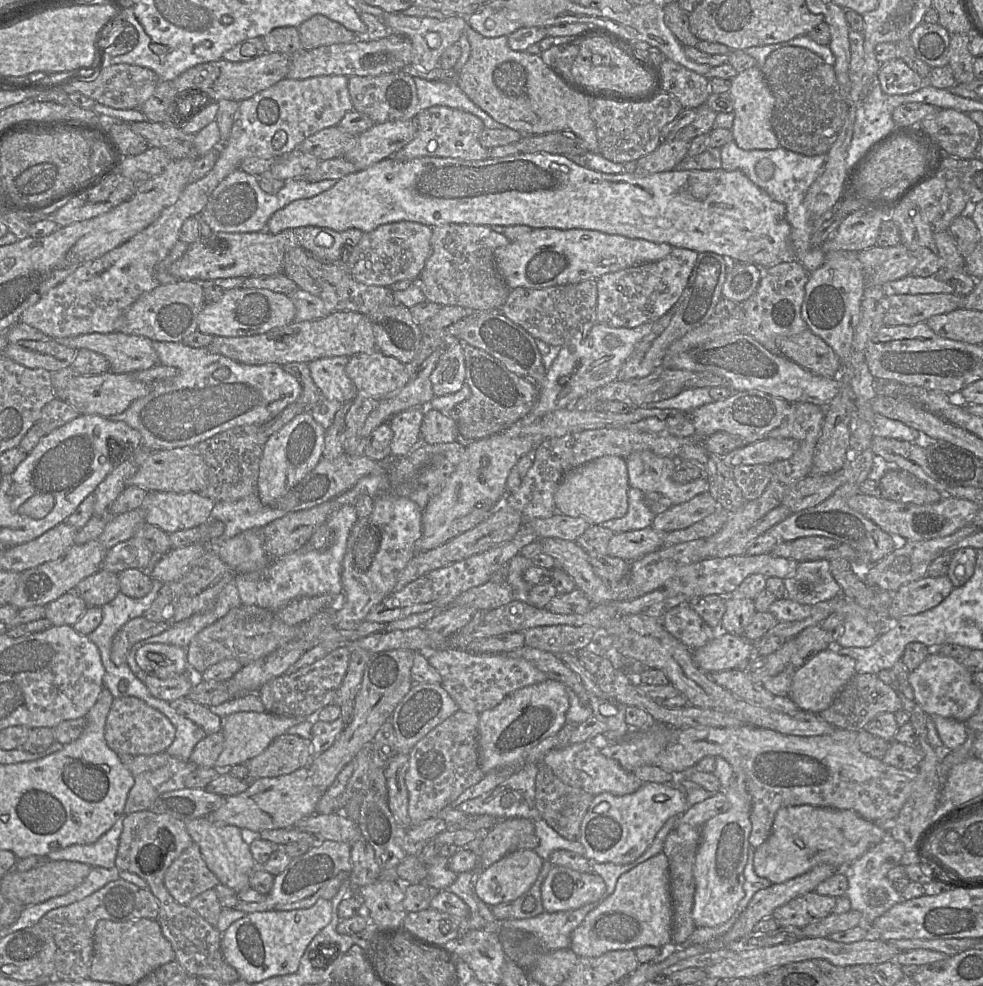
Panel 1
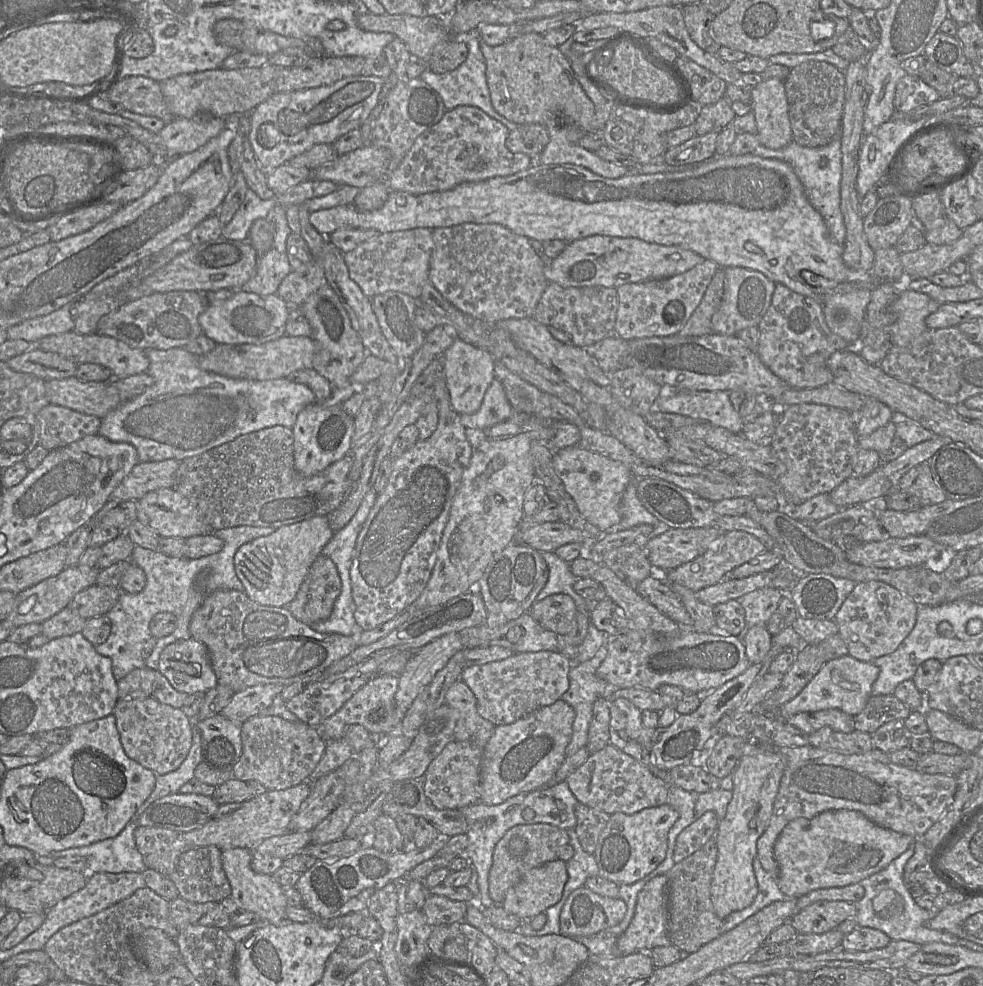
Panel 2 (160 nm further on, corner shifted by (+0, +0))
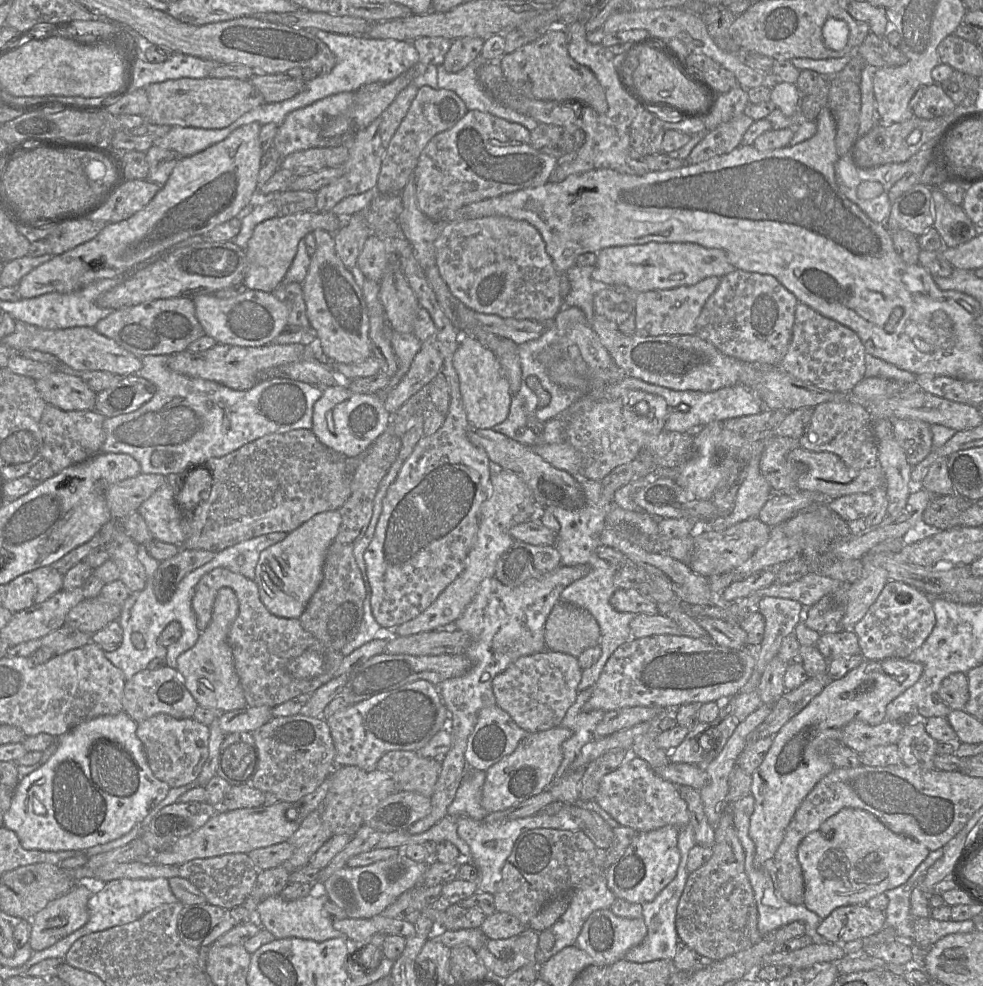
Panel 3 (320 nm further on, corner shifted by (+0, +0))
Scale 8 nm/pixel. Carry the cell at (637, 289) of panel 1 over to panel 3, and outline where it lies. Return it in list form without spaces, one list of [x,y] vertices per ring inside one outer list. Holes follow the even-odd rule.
[[[710,276],[690,286],[639,292],[634,302],[635,334],[640,336],[695,334],[702,308],[717,289],[721,278]]]

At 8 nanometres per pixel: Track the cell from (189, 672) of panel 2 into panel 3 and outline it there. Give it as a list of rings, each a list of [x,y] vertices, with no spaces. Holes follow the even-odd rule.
[[[231,588],[219,590],[209,626],[201,632],[196,644],[177,658],[176,670],[199,706],[217,713],[242,709],[247,705],[240,679],[234,667],[228,633],[239,612],[239,601]]]

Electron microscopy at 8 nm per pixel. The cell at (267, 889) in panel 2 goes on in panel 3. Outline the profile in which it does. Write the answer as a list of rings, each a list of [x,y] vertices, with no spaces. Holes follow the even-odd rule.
[[[312,888],[310,895],[293,901],[285,901],[280,895],[268,897],[258,904],[256,921],[263,929],[271,932],[277,939],[300,938],[323,942],[333,938],[342,938],[347,944],[347,950],[349,950],[350,955],[352,953],[354,955],[356,952],[364,949],[369,941],[352,941],[333,927],[333,918],[325,909],[327,902],[331,901],[323,892],[323,889],[314,892],[314,888]]]

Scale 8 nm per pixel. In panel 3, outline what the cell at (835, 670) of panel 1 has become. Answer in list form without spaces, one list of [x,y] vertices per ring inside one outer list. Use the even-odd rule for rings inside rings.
[[[906,658],[864,660],[860,666],[851,670],[843,678],[828,680],[823,690],[797,715],[792,717],[772,737],[772,745],[763,762],[752,776],[750,795],[754,798],[754,809],[750,817],[749,836],[755,844],[755,865],[762,866],[772,859],[781,844],[785,831],[797,808],[815,785],[835,766],[828,757],[828,748],[840,743],[841,730],[853,720],[875,726],[886,721],[887,706],[899,695],[912,687],[921,677],[923,665]]]

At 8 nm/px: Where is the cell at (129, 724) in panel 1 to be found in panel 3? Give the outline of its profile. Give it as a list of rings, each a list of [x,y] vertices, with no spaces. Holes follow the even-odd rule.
[[[157,714],[139,722],[136,734],[143,744],[152,773],[171,788],[184,786],[196,780],[209,757],[209,727],[193,717],[176,719],[167,714]]]

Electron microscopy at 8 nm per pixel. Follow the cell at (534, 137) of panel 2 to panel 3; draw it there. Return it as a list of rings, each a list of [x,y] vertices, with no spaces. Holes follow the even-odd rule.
[[[539,123],[535,129],[530,131],[529,145],[557,159],[576,151],[584,142],[585,133],[577,127]]]

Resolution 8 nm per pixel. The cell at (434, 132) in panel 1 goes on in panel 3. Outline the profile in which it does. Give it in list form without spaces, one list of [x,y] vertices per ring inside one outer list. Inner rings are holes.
[[[469,110],[451,129],[435,135],[423,149],[413,172],[417,203],[430,219],[440,222],[471,203],[549,182],[557,158],[542,153],[529,145],[530,130],[486,112]]]

